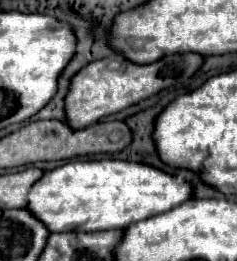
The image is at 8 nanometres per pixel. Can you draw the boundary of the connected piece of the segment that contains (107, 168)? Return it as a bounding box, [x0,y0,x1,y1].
[26,161,192,233]

